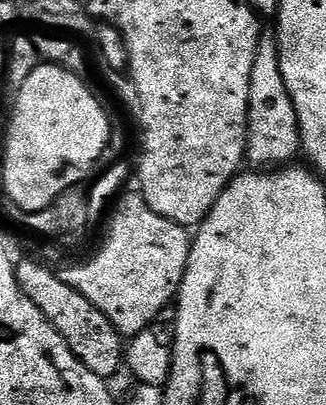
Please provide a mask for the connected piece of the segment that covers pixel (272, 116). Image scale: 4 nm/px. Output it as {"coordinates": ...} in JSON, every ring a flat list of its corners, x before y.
{"coordinates":[[262,33,257,39,255,64,251,64,251,96,247,112,247,140,245,141,245,156,248,165,253,168,284,168,294,161,296,154,300,155,301,129,295,116,295,104,291,100,291,92,287,92,287,83,283,81,281,71,281,49,277,47,277,39,272,33]]}

